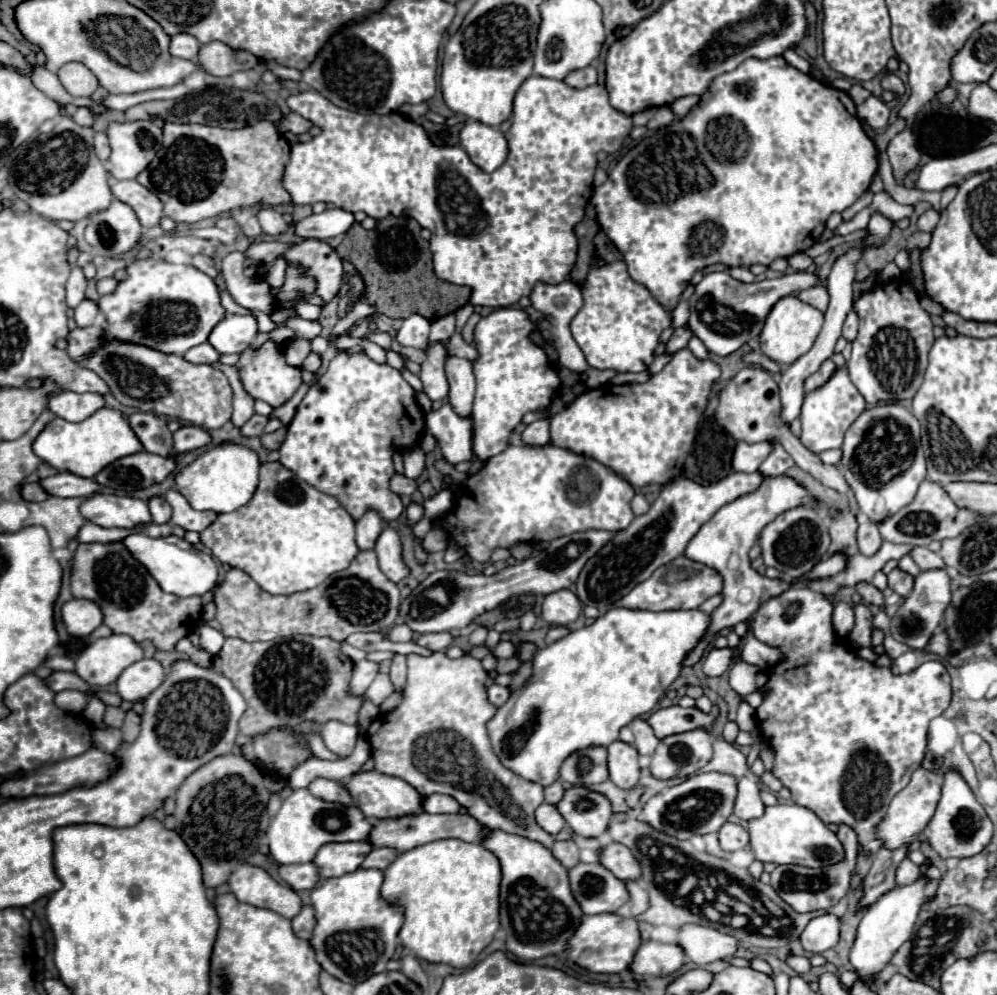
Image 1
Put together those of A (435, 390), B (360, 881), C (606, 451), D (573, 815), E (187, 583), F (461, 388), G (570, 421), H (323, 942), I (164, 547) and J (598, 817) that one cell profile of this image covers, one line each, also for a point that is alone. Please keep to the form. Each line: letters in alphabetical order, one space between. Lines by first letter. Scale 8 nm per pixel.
A
B H
C G
D J
E I
F

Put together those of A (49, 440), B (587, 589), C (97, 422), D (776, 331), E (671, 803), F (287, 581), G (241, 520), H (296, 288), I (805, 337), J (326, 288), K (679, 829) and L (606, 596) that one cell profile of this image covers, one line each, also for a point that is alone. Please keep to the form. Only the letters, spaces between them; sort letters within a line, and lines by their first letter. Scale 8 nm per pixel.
A C
B L
D I
E K
F G
H
J

